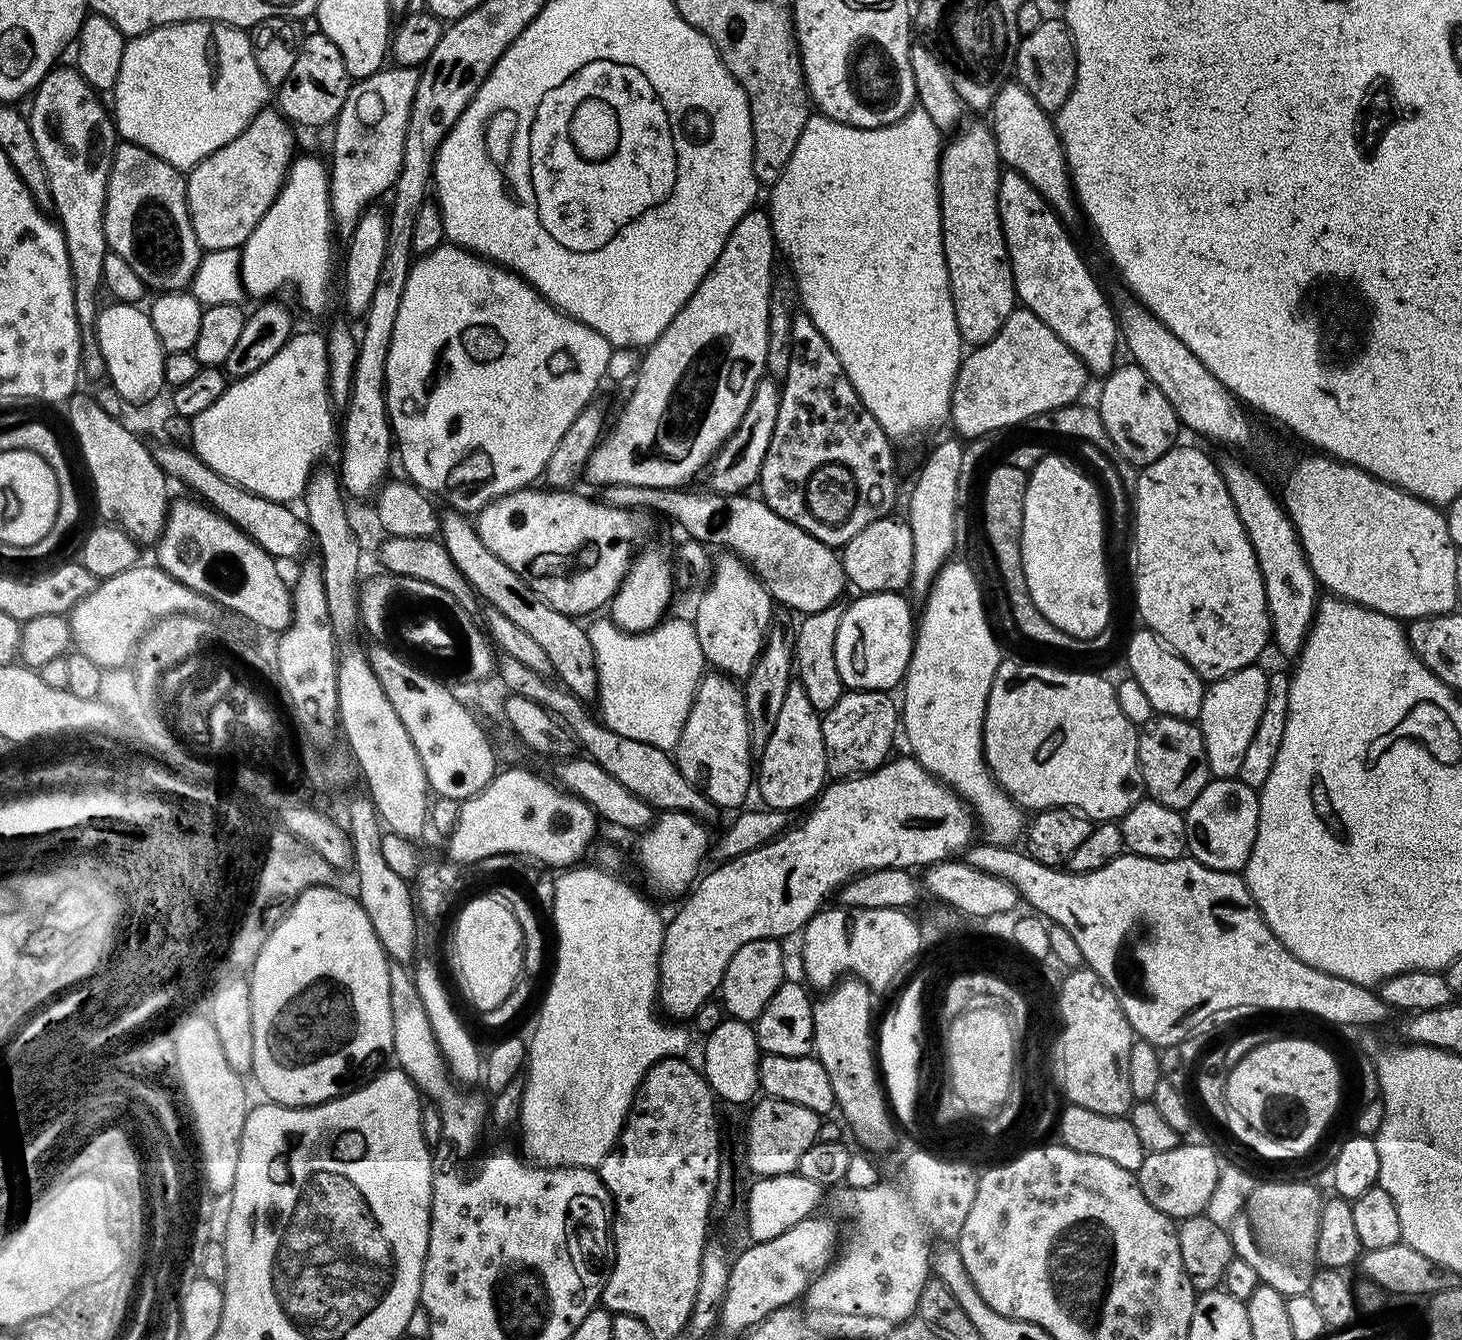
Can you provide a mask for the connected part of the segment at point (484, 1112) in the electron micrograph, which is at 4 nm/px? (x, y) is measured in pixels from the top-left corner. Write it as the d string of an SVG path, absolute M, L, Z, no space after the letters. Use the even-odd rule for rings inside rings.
M395 962L389 963L388 969L390 1018L394 1018L392 1056L395 1063L440 1112L443 1143L457 1144L460 1148L472 1148L480 1140L480 1131L486 1128L489 1105L478 1093L472 1092L476 1090L465 1090L448 1075L448 1067L440 1056L440 1047L436 1044L434 1032L430 1030L430 1020L426 1018L426 1008L422 1006L422 998L418 998L415 975L405 965Z

